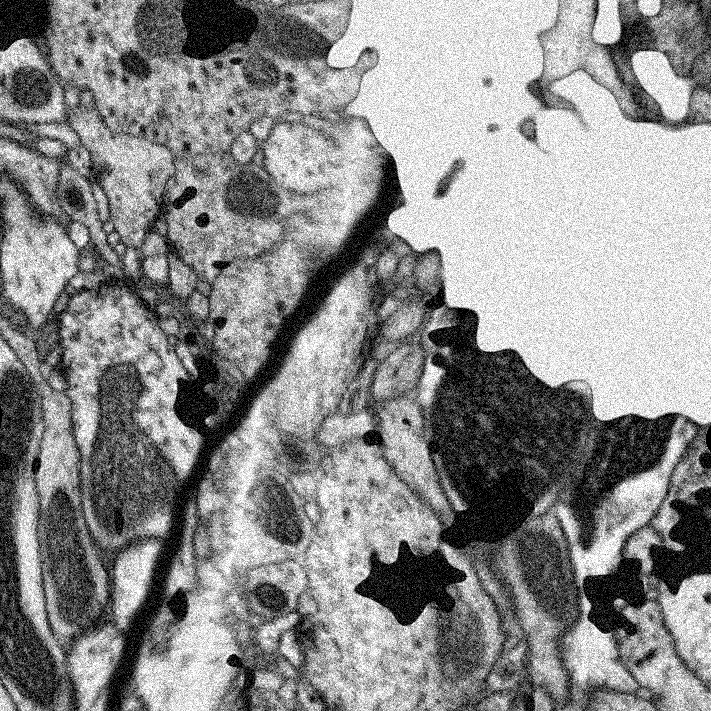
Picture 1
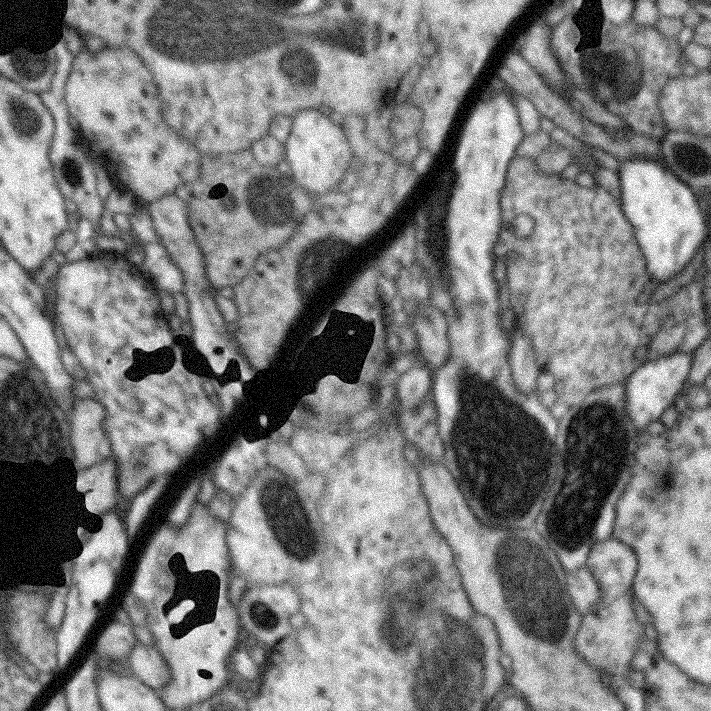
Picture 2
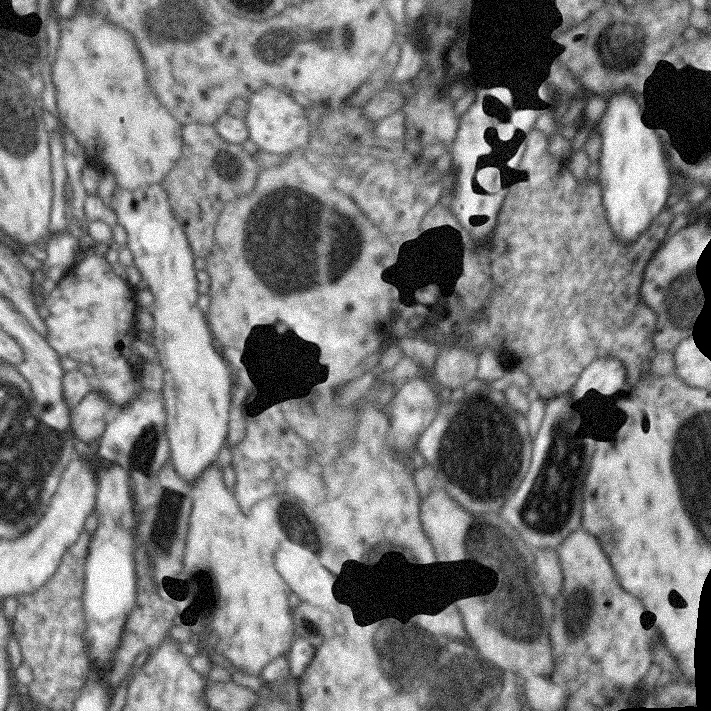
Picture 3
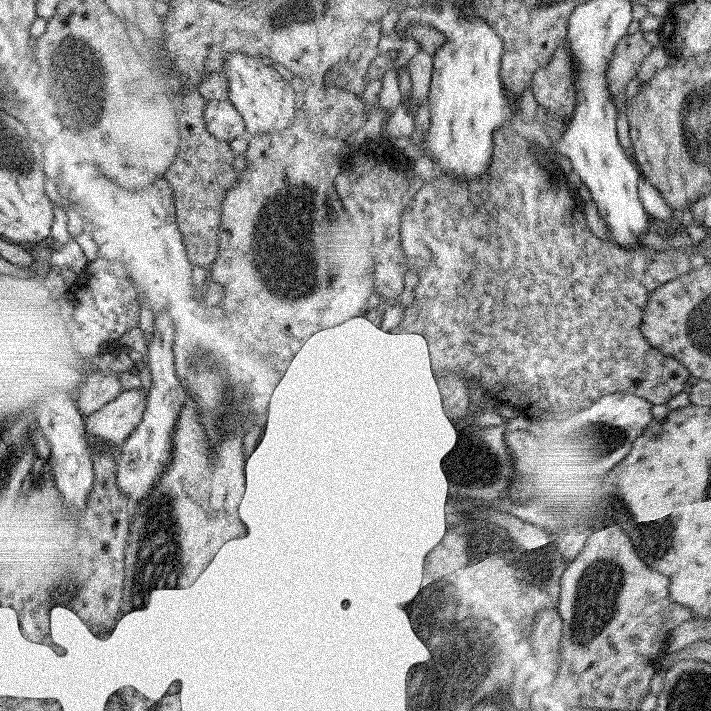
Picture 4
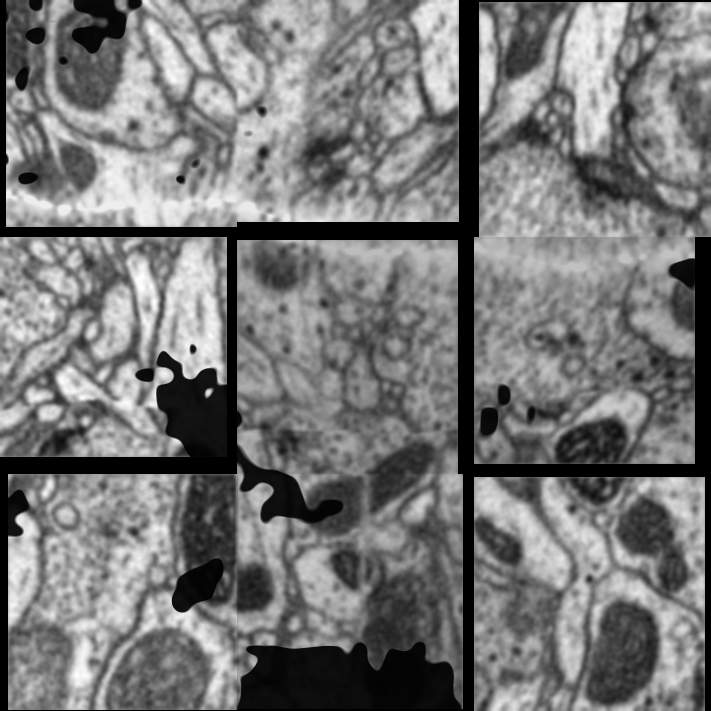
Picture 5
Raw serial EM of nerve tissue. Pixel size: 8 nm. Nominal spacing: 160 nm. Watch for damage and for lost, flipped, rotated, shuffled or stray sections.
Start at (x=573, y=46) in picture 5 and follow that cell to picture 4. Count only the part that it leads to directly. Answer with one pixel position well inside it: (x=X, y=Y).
(x=595, y=150)

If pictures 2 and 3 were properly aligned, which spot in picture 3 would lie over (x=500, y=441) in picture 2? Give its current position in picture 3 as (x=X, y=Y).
(x=492, y=430)

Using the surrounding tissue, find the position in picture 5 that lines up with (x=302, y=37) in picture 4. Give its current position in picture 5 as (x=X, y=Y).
(x=291, y=30)

